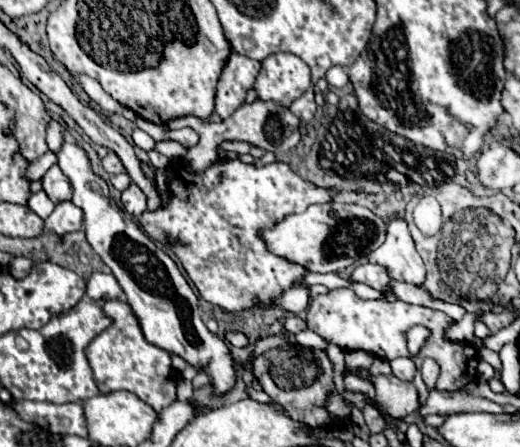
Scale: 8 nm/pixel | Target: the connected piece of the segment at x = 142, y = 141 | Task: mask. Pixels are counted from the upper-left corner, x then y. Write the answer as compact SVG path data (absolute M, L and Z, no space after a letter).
M134 129L132 131L132 139L134 139L134 143L138 145L138 147L142 147L144 151L150 151L150 149L154 149L154 139L148 135L148 133L144 133L142 129Z

